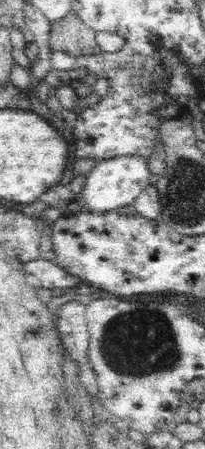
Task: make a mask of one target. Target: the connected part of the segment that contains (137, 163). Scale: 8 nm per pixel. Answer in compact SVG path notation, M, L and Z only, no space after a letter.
M123 156L100 161L91 172L87 173L85 186L77 193L72 203L87 208L88 213L103 215L117 208L131 209L139 194L150 186L149 179L153 174L148 168L148 160L143 157Z

